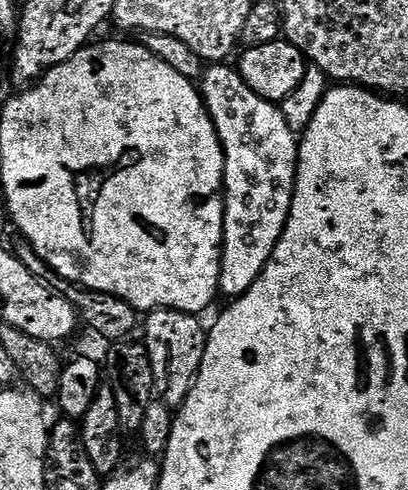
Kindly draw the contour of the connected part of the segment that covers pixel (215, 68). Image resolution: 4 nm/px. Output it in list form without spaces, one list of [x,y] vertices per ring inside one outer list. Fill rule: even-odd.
[[[210,65],[200,82],[200,94],[206,112],[212,117],[224,153],[224,233],[220,271],[262,271],[274,257],[274,250],[286,228],[294,196],[294,172],[298,169],[299,136],[275,104],[256,96],[230,65]]]

